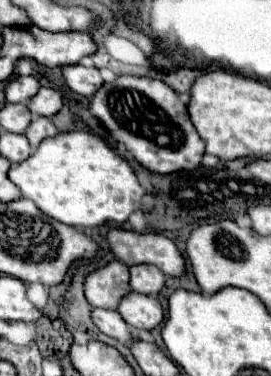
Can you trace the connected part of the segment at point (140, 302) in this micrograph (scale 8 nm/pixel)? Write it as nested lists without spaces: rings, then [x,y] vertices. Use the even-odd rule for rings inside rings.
[[[128,292],[126,296],[122,296],[116,310],[130,328],[138,328],[138,330],[156,328],[164,316],[162,306],[154,296],[146,296],[138,292]]]

